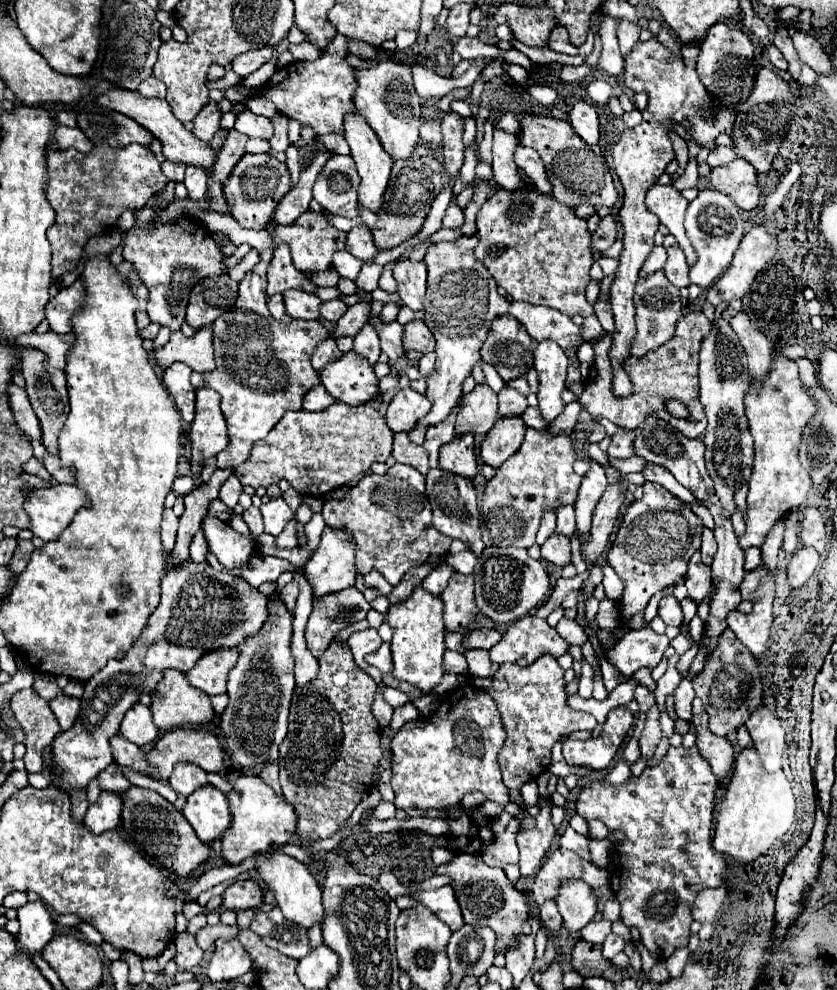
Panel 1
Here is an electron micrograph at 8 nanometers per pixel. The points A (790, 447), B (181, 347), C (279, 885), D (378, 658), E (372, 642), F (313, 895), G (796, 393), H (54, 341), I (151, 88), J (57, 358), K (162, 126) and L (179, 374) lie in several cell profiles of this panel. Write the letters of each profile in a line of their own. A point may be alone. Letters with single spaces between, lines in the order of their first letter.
A G
B
C F
D
E
H J
I
K
L

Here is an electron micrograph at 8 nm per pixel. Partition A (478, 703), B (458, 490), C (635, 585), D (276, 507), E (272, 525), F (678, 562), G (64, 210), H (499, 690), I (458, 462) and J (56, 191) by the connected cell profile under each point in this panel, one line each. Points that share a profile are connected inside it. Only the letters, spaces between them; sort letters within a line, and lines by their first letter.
A
B
C F
D E
G J
H
I

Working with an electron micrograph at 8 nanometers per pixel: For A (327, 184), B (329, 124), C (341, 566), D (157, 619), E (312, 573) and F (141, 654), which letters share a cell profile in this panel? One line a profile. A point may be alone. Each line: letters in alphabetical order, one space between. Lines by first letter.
A
B
C E
D F

